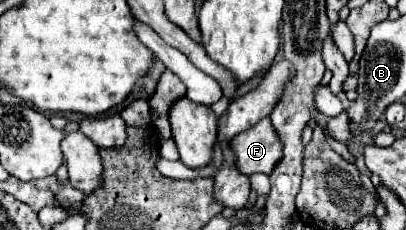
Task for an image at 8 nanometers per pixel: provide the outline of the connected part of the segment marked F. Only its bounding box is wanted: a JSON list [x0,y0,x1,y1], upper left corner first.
[229,119,281,175]

